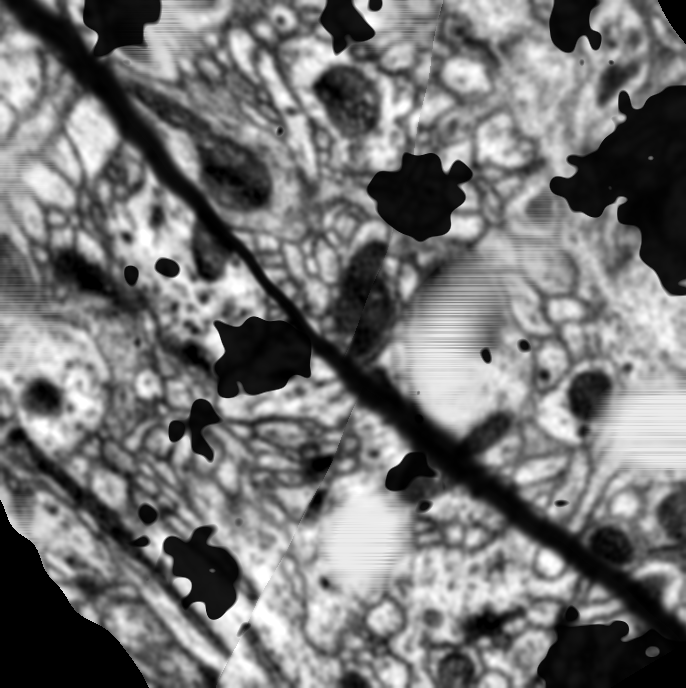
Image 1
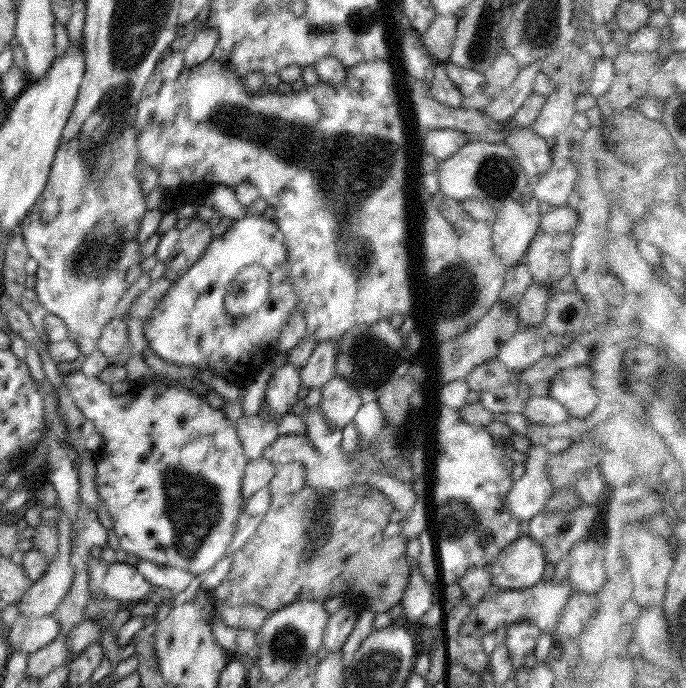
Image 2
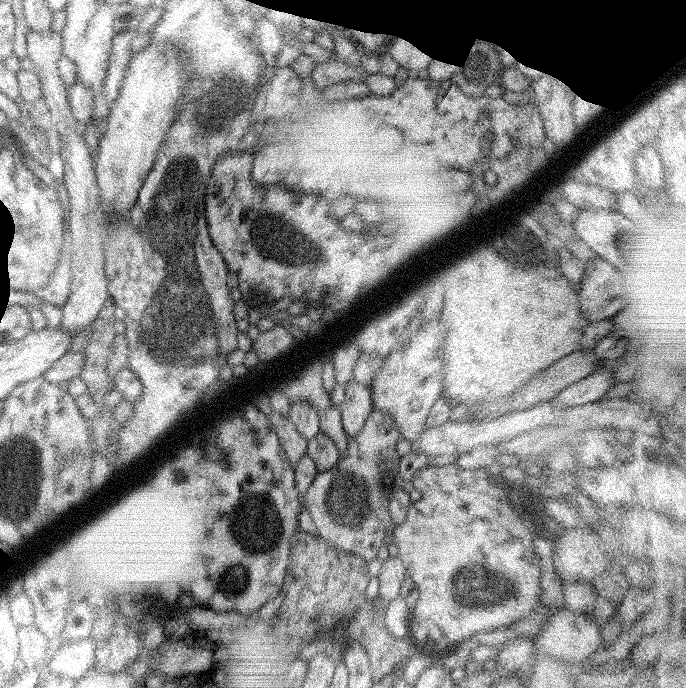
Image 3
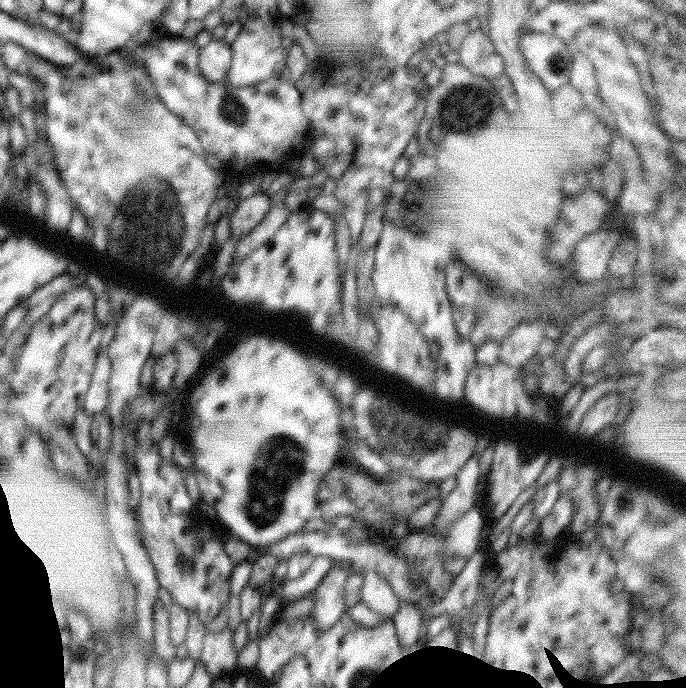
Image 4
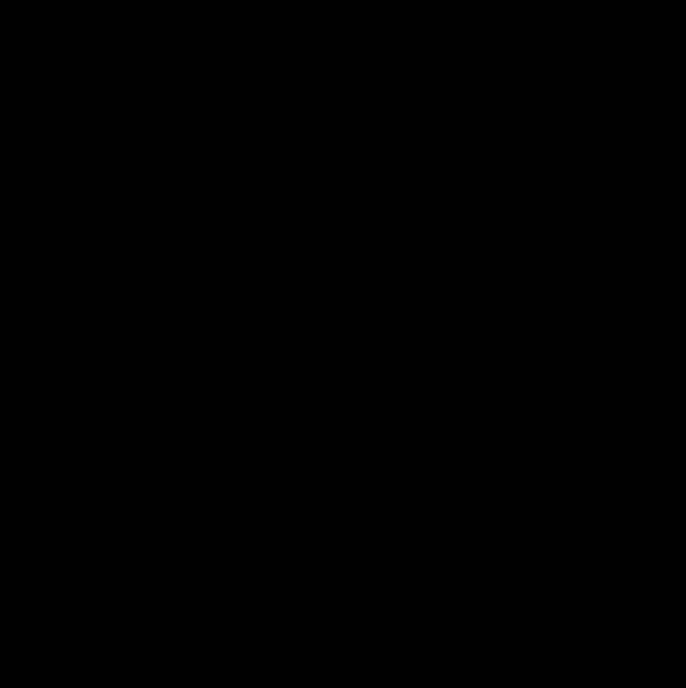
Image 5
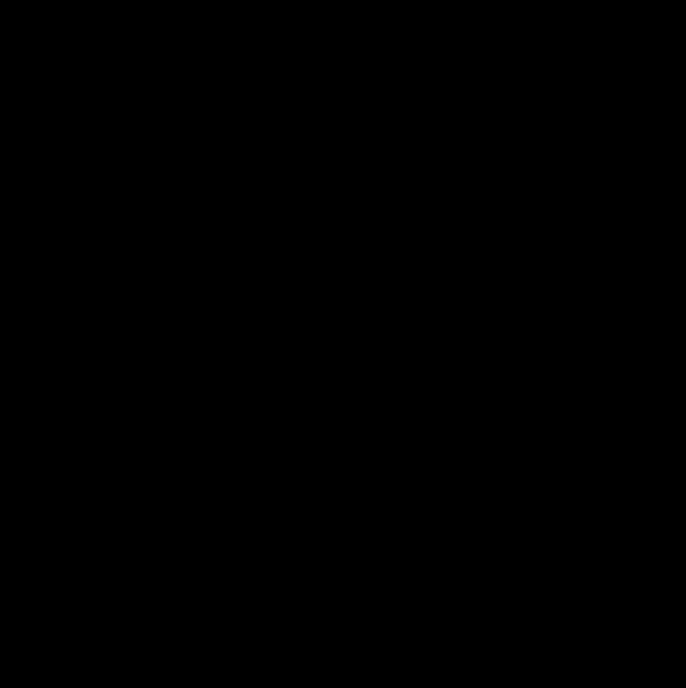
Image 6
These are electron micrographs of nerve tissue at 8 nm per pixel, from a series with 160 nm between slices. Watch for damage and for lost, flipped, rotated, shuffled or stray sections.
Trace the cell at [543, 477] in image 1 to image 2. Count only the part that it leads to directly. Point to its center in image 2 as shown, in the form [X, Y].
[444, 143]

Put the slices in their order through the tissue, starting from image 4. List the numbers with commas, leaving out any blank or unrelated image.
4, 3, 2, 1

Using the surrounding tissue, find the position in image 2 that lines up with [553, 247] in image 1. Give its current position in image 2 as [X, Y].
[564, 280]

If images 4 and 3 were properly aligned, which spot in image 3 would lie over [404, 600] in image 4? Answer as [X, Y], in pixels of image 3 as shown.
[348, 680]

